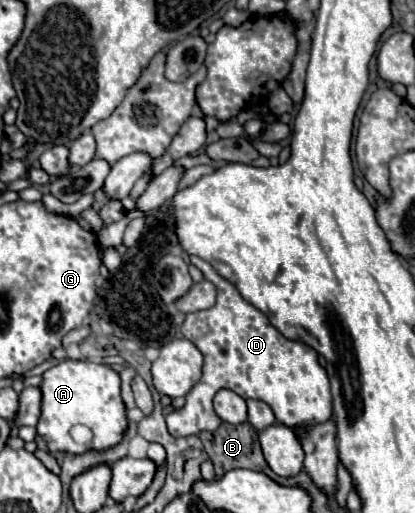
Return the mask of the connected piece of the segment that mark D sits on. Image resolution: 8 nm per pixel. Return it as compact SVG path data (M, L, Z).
M191 256L191 264L195 264L205 280L217 288L217 302L207 310L187 314L181 326L181 334L205 356L205 364L201 380L185 396L185 406L165 416L169 434L181 438L216 430L221 420L214 412L213 396L221 388L229 388L245 400L255 398L267 402L275 412L275 418L289 428L331 418L329 378L319 364L317 352L309 344L287 340L275 326L271 326L269 318L245 302L235 286L221 278L209 262Z

